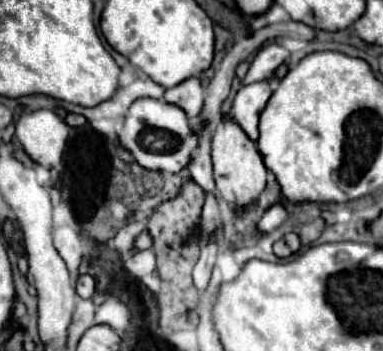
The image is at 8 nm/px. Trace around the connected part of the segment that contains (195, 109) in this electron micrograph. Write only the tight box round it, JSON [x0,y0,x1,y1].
[164,77,204,119]

